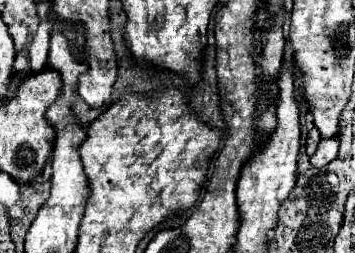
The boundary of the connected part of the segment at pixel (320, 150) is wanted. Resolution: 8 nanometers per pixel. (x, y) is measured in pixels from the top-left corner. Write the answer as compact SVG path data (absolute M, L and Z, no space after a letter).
M339 137L321 139L321 143L317 147L317 153L311 157L311 163L315 167L323 167L323 165L327 165L329 161L333 161L337 157L337 151L339 151Z

